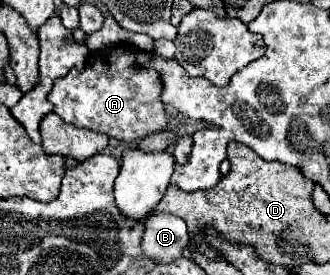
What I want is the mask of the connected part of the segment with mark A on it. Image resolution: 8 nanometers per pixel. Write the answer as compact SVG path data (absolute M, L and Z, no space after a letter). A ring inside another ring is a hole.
M116 43L102 51L92 51L82 71L72 69L66 77L56 79L52 91L48 93L48 101L54 105L54 113L58 113L66 123L98 131L120 141L136 141L150 133L158 133L166 129L166 113L160 101L160 93L162 93L162 83L158 73L154 69L136 69L132 47L126 43Z

